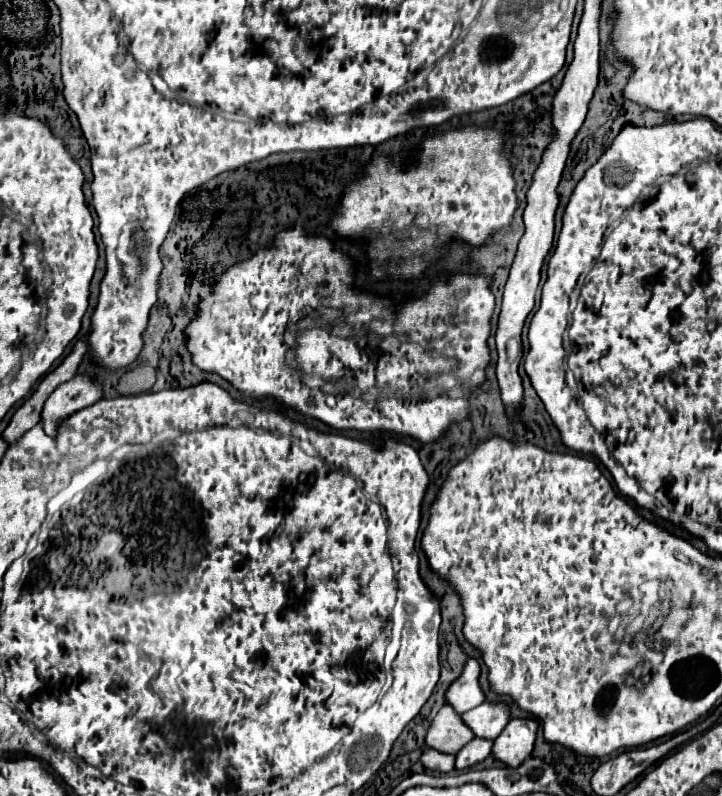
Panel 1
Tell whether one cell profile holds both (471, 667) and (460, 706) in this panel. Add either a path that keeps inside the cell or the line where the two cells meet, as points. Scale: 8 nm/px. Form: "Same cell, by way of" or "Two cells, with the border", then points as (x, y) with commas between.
Same cell, by way of (467, 690)

